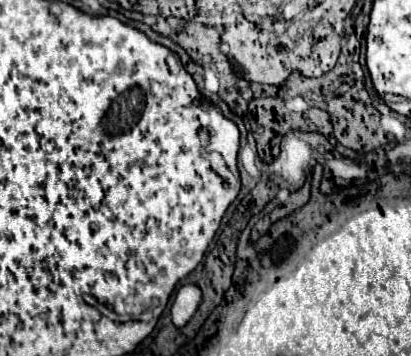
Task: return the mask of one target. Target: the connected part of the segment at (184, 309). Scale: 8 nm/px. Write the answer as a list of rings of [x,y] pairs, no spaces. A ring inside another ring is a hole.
[[[183,285],[171,305],[171,319],[175,327],[185,327],[201,303],[201,289],[197,285]]]

